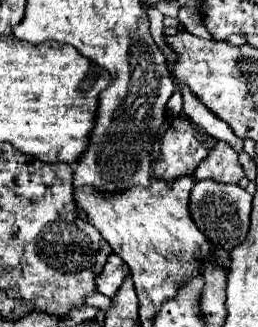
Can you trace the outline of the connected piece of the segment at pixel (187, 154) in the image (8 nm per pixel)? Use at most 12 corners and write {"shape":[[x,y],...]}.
{"shape":[[173,119],[153,175],[187,177],[209,155],[193,121]]}

